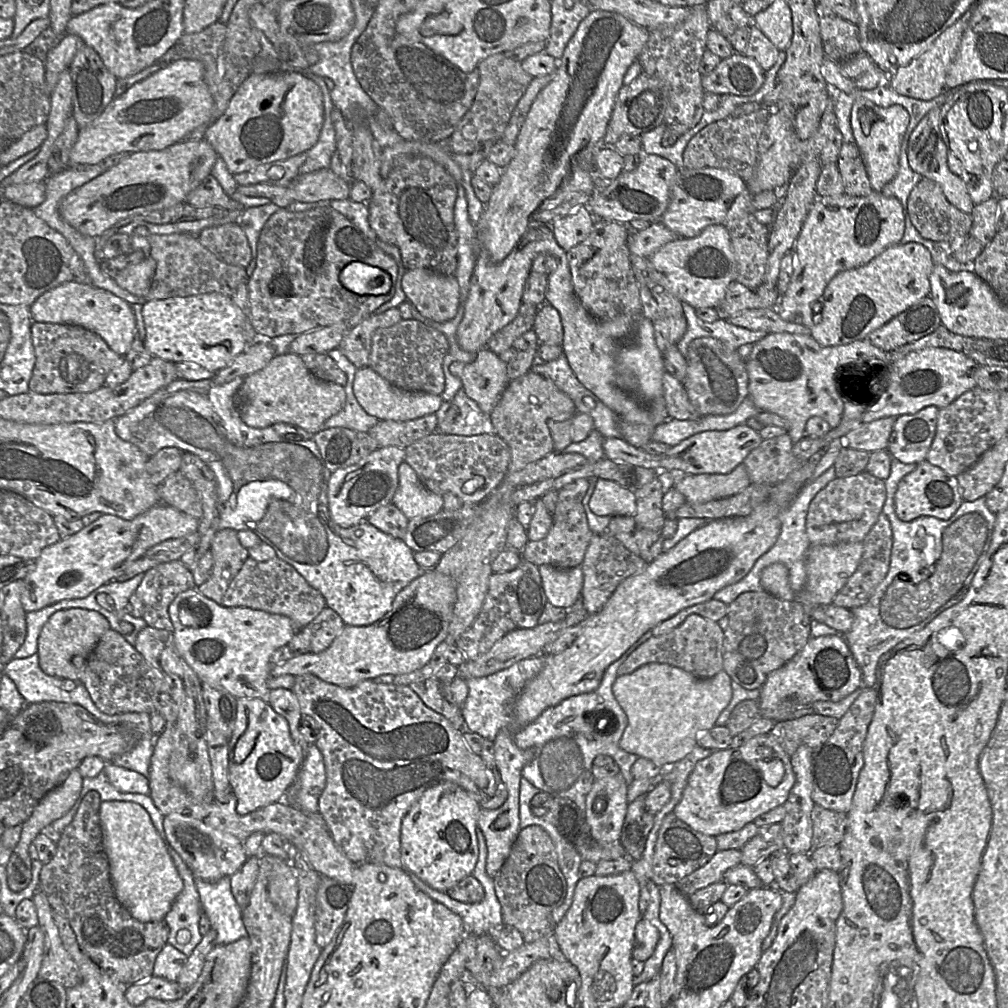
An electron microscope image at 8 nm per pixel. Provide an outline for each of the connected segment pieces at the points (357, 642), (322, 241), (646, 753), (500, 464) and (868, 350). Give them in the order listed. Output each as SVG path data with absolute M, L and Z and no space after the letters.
M428 569L396 595L391 609L380 620L368 626L345 625L326 650L298 655L271 665L269 676L312 674L330 684L353 687L381 675L397 676L412 672L425 665L436 648L447 639L456 599L456 581Z
M322 206L302 212L280 208L264 224L257 242L256 265L247 280L251 324L263 339L286 334L301 335L323 327L338 327L349 331L374 311L389 301L395 289L382 295L359 295L346 289L339 275L350 262L359 261L388 272L392 279L398 277L398 264L359 227L331 206Z
M648 663L632 673L618 676L612 691L628 718L619 746L629 753L650 759L662 768L668 768L688 755L696 746L698 737L715 726L717 718L732 698L732 680L723 669L711 678L699 679L669 664Z
M435 431L405 448L404 462L416 472L430 491L443 495L450 492L464 505L477 505L492 494L503 481L511 460L510 448L497 434L461 436Z
M769 333L753 345L745 364L748 396L760 412L772 412L789 421L787 434L794 444L805 436L806 422L813 416L823 418L831 428L839 424L845 392L844 371L884 369L889 365L889 353L865 340L821 346L811 335Z

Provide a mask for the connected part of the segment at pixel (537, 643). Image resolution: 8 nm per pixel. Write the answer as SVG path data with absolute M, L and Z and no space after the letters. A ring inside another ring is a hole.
M581 593L580 599L572 607L567 609L566 616L563 620L538 624L529 629L516 629L507 633L478 659L466 661L458 666L457 676L464 680L489 676L510 667L520 660L542 654L543 649L547 644L553 642L565 629L581 623L587 616L588 612L582 603Z

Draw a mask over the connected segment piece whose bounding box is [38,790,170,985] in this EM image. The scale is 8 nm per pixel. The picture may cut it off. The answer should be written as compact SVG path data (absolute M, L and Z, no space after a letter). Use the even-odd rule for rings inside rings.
M95 790L82 798L72 821L60 834L54 857L43 865L38 888L46 895L51 908L66 918L73 929L81 951L111 978L127 985L145 981L153 974L155 960L168 944L169 927L164 920L141 922L131 916L118 901L110 876L109 860L103 845L103 832L99 817L102 800Z

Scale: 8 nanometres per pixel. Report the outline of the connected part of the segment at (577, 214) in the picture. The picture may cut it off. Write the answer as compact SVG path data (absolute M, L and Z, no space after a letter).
M581 206L552 224L554 237L565 251L585 240L593 230L595 216L587 206Z

